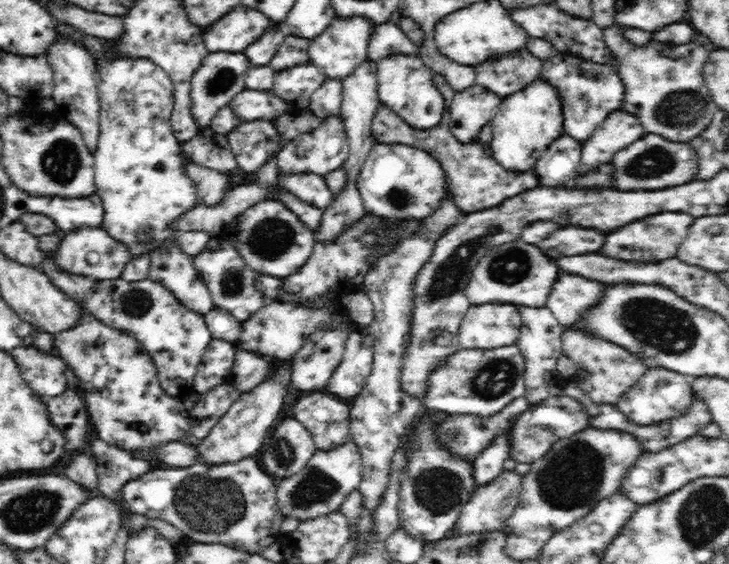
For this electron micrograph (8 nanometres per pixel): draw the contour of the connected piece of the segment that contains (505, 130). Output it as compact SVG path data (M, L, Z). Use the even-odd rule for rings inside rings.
M538 77L528 84L527 88L520 90L510 96L503 97L499 104L497 113L488 126L492 129L492 140L490 140L490 152L493 157L506 169L511 171L530 171L536 161L548 150L548 147L563 132L563 103L559 96L557 86L553 86L548 79Z

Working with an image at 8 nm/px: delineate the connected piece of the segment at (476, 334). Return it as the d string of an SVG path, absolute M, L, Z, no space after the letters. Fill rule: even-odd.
M489 303L472 305L457 334L460 349L494 349L517 345L522 316L516 305Z

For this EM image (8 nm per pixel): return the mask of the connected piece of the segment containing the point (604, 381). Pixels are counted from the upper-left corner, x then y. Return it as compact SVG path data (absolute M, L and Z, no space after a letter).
M565 328L561 334L563 354L576 363L579 374L574 376L580 388L587 392L587 395L595 403L616 404L620 396L648 370L640 357L630 351L621 348L609 340L589 335L586 330L574 331L572 328Z

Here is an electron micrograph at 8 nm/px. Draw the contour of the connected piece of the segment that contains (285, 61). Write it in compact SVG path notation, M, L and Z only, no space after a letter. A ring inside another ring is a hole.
M287 36L280 44L269 65L275 71L283 71L309 61L310 40L304 37Z

